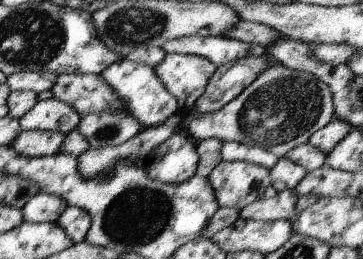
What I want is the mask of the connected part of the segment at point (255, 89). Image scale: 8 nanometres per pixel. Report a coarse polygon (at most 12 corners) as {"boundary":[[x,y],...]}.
{"boundary":[[271,63],[220,110],[180,113],[193,141],[277,159],[334,117],[310,73]]}

